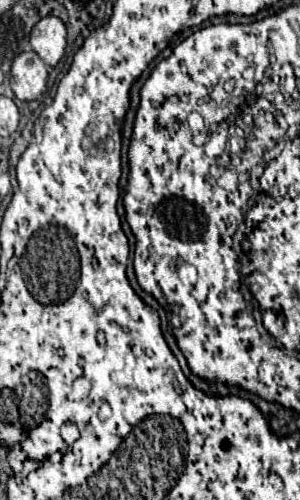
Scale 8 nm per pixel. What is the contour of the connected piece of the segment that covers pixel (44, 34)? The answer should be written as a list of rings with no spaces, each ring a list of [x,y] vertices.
[[[57,16],[41,18],[31,30],[31,46],[47,66],[55,66],[67,46],[67,28]]]

